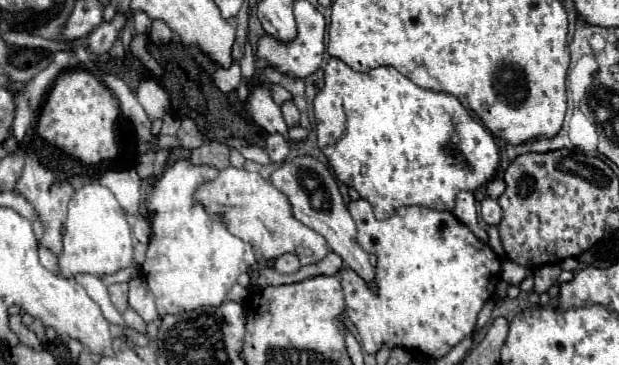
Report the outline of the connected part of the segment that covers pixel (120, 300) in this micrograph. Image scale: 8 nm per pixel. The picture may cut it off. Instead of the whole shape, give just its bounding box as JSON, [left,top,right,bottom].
[109,284,127,312]

